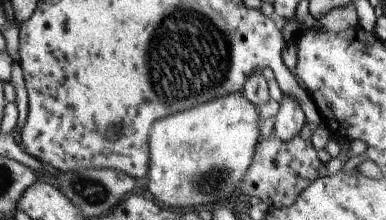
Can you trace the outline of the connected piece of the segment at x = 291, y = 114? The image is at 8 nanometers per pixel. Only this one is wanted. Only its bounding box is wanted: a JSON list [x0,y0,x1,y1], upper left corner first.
[273,95,307,142]

